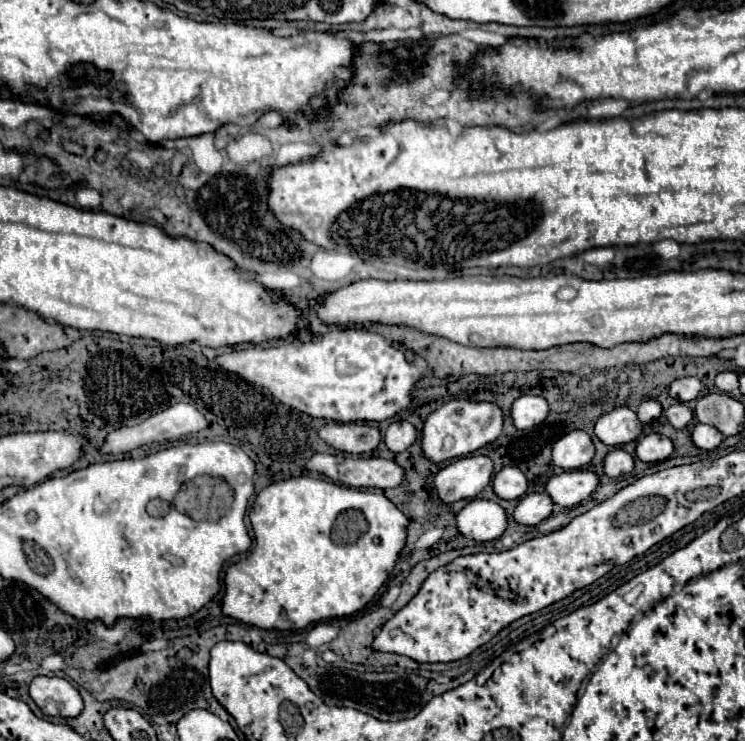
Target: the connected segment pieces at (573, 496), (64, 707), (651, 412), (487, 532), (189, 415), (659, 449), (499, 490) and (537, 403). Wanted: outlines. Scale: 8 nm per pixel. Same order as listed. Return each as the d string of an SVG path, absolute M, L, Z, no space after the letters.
M589 469L565 471L561 475L553 475L547 483L547 493L561 507L575 507L583 499L587 499L599 485L597 473Z
M35 677L29 695L47 717L77 717L83 711L79 691L61 677Z
M649 399L649 401L643 401L637 409L637 417L641 419L641 423L651 423L653 419L657 419L659 415L663 413L663 407L659 401L655 399Z
M473 499L459 511L457 527L469 539L493 541L507 529L507 513L495 501Z
M179 403L177 407L169 407L165 411L159 411L155 413L153 417L149 417L147 421L135 425L135 427L127 427L127 429L117 429L115 433L109 433L107 439L105 439L105 445L103 445L103 453L111 453L111 455L117 455L117 453L129 453L141 445L147 445L147 443L165 443L165 441L173 441L173 439L179 439L179 437L185 437L189 433L197 433L201 429L207 427L207 421L203 417L203 413L199 413L193 405L189 403Z
M651 433L639 439L637 443L637 457L645 463L655 463L655 461L665 461L673 453L673 441L665 435Z
M503 467L493 479L493 491L501 499L521 499L527 491L527 477L517 467Z
M523 395L513 403L511 417L517 429L531 429L545 421L549 415L549 405L539 395Z

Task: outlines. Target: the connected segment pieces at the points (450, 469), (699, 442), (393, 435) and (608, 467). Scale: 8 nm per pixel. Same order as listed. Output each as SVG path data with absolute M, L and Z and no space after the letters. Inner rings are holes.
M487 455L461 457L437 473L435 487L443 503L473 499L483 491L491 475L493 475L493 461Z
M703 423L695 425L695 429L693 429L693 443L695 443L699 449L711 451L711 449L715 449L721 441L723 441L723 435L721 435L715 427L703 425Z
M395 421L389 425L389 429L385 433L385 443L395 453L411 447L415 443L415 439L417 439L417 429L409 421Z
M611 449L607 453L607 457L605 457L603 471L605 471L605 475L609 475L609 477L615 479L615 477L621 477L625 473L631 473L633 471L633 465L635 465L633 455L629 455L623 449Z

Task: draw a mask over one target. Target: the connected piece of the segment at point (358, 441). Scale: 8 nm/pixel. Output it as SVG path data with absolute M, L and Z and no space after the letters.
M329 423L319 431L319 435L333 449L353 455L369 453L381 441L379 431L367 423Z

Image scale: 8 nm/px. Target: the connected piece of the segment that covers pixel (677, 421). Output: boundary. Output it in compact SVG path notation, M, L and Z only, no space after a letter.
M675 403L675 405L671 405L671 407L665 411L665 415L667 415L669 423L671 423L673 427L677 427L677 429L683 429L683 427L687 427L687 425L693 421L693 411L691 411L685 403Z

